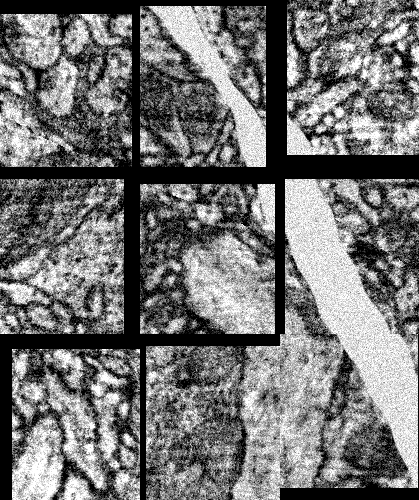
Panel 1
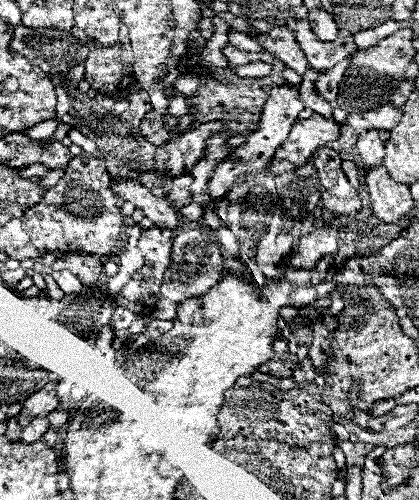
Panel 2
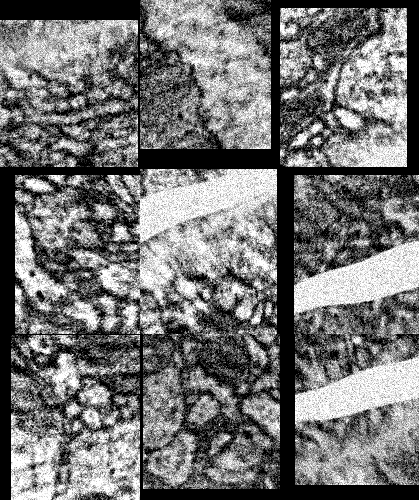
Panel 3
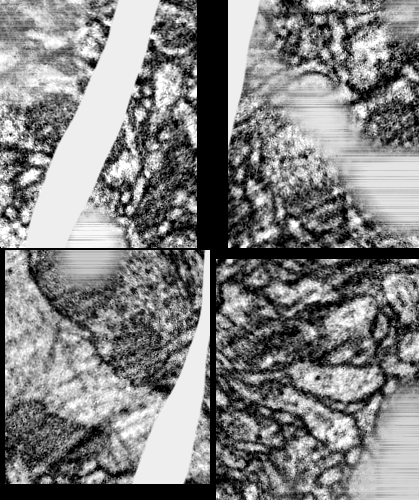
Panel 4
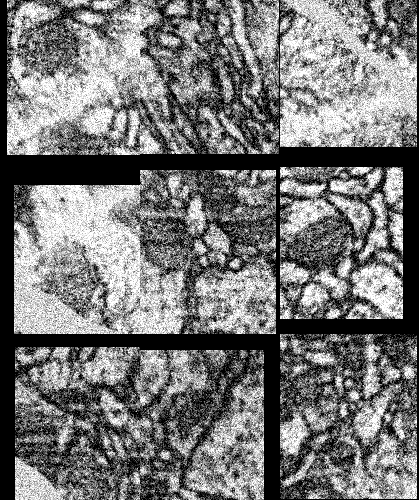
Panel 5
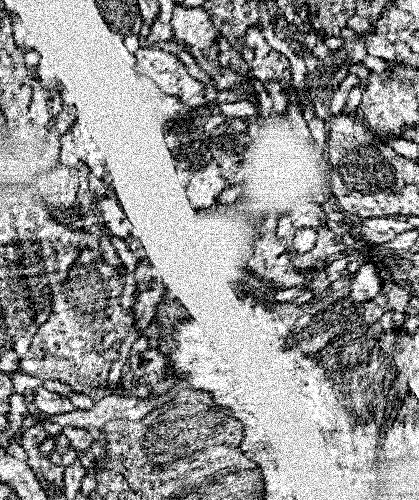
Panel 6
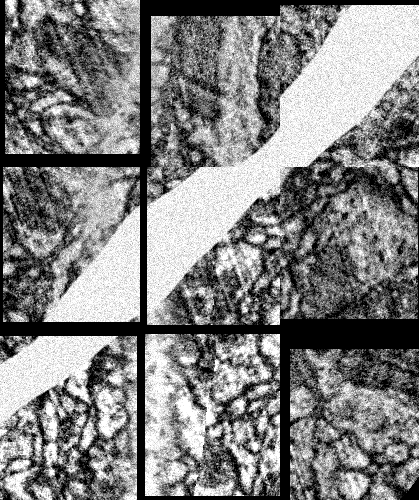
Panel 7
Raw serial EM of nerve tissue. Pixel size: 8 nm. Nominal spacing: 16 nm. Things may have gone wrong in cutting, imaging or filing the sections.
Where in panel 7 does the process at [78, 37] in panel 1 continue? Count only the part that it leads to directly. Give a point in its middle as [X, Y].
[243, 428]

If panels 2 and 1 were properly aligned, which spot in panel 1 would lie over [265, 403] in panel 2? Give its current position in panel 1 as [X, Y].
[202, 360]

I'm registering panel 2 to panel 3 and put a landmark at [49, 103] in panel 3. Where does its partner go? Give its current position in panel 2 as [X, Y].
[390, 421]

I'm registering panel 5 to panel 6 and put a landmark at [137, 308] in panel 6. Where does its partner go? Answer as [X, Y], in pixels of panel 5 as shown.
[373, 5]

